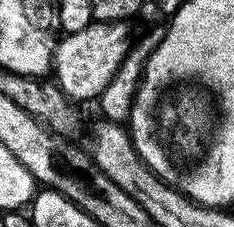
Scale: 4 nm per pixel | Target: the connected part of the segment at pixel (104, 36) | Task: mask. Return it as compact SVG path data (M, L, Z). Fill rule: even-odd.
M123 21L93 23L89 27L83 29L83 31L66 34L63 40L58 40L56 42L52 68L54 74L57 73L57 78L55 79L58 88L61 88L70 100L85 103L87 99L92 99L93 101L100 98L111 78L116 74L118 68L121 67L131 47L131 40L129 41L129 27L130 26Z

